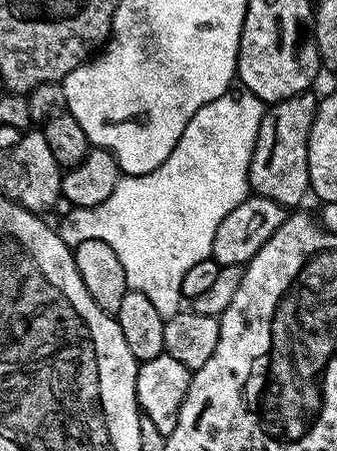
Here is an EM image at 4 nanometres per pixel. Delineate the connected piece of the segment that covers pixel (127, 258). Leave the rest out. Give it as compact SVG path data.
M229 88L222 96L218 96L218 100L210 100L210 104L202 104L202 108L198 108L198 112L194 112L194 116L190 116L190 124L186 124L186 132L182 132L174 152L170 152L170 156L166 156L166 160L162 160L162 164L158 168L154 168L154 172L121 176L114 192L110 192L110 196L106 196L106 200L102 200L100 206L78 206L69 209L67 211L69 214L61 220L60 226L58 225L61 240L74 248L78 244L82 244L82 240L101 238L104 243L116 247L118 260L122 260L122 268L126 268L128 289L142 292L142 296L150 299L150 304L154 304L154 308L158 308L158 312L163 318L166 320L171 318L173 313L179 311L182 306L180 296L182 276L186 276L187 270L194 268L194 264L202 264L202 260L211 258L214 232L218 232L218 224L222 224L222 220L226 220L226 216L230 216L230 212L234 212L234 208L238 208L238 204L242 204L245 198L249 197L248 169L254 152L254 144L258 140L258 128L262 128L262 116L265 109L266 104L262 99L254 96L254 92L243 88Z

